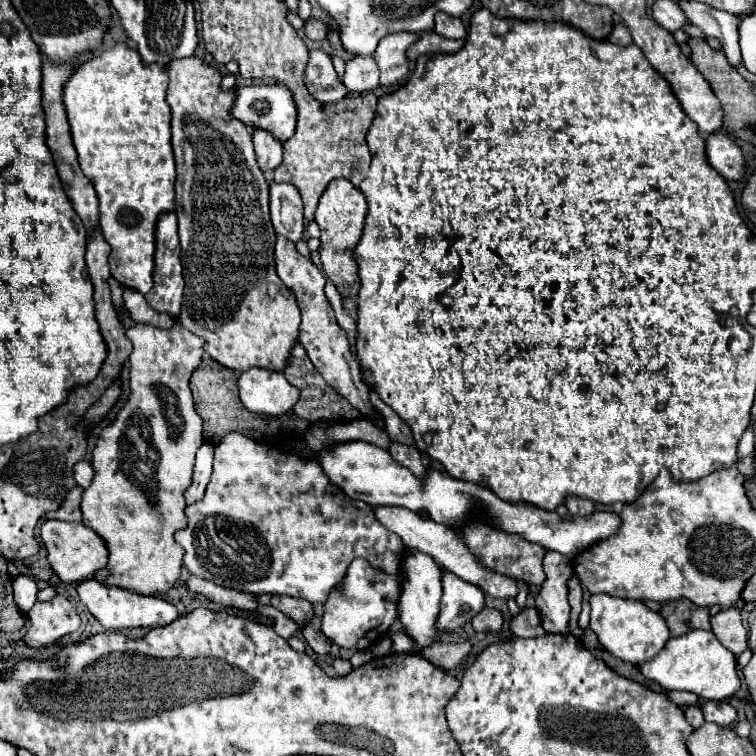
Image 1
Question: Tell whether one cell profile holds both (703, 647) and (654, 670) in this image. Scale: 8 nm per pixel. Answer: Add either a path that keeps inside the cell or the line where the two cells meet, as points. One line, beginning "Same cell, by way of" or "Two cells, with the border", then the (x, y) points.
Same cell, by way of (673, 676)

